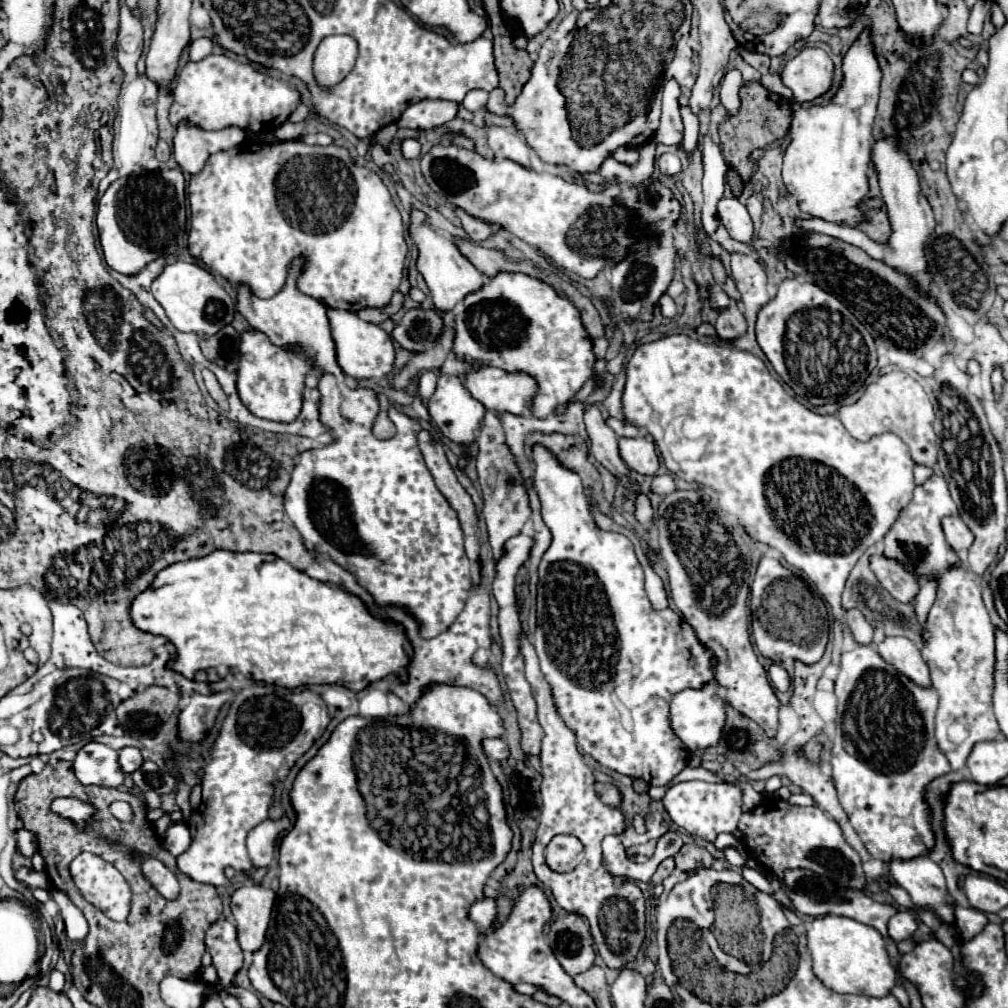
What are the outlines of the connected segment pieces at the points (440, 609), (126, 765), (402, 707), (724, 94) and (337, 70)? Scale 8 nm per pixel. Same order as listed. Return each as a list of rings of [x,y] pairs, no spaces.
[[[293,267],[283,291],[271,299],[257,299],[245,289],[237,287],[237,311],[249,321],[249,325],[265,333],[277,347],[293,347],[293,351],[305,353],[311,361],[311,369],[321,373],[317,389],[321,391],[321,421],[329,425],[335,441],[323,449],[305,451],[291,475],[291,483],[285,493],[285,511],[317,553],[329,555],[335,563],[351,571],[363,587],[375,597],[379,605],[401,605],[419,623],[421,635],[431,639],[445,631],[457,615],[463,611],[469,591],[473,589],[471,561],[463,549],[463,529],[455,509],[445,495],[437,489],[433,475],[429,473],[423,455],[417,447],[419,423],[409,419],[395,407],[389,409],[389,419],[395,423],[397,433],[387,441],[379,441],[373,435],[373,423],[379,413],[379,403],[373,389],[349,389],[345,375],[337,365],[335,341],[327,319],[327,307],[297,291],[299,267]]]
[[[125,747],[119,751],[119,763],[123,767],[125,773],[135,773],[141,765],[143,765],[143,757],[141,757],[141,751],[135,749],[135,747]]]
[[[389,693],[389,709],[391,709],[391,715],[407,715],[409,713],[409,705],[403,703],[399,697],[395,697],[393,693]]]
[[[729,69],[721,81],[721,103],[727,109],[727,113],[735,115],[739,111],[739,87],[741,87],[741,71]]]
[[[329,35],[321,41],[315,53],[313,71],[321,87],[341,81],[357,61],[357,41],[349,35]]]

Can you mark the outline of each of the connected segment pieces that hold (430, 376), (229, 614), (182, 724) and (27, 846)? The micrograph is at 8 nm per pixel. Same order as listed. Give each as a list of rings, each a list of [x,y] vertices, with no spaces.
[[[425,371],[419,377],[419,395],[423,397],[423,403],[427,403],[427,399],[433,395],[435,383],[437,383],[437,375],[433,371]]]
[[[213,551],[207,557],[201,559],[189,559],[189,561],[181,561],[181,563],[173,563],[169,567],[165,567],[163,571],[157,573],[155,581],[151,583],[151,587],[147,591],[143,591],[131,605],[131,619],[133,623],[141,629],[141,631],[149,631],[155,635],[163,635],[167,637],[175,647],[177,647],[177,655],[175,659],[169,661],[169,667],[173,671],[179,671],[181,675],[185,675],[187,679],[193,681],[203,681],[203,683],[213,683],[223,679],[227,673],[243,673],[249,679],[255,681],[263,681],[263,683],[273,683],[285,689],[295,689],[301,685],[345,685],[351,691],[361,691],[367,685],[385,679],[387,675],[397,675],[401,681],[407,681],[407,671],[409,671],[409,663],[413,659],[413,647],[407,639],[407,633],[401,625],[389,621],[389,619],[377,619],[369,613],[369,609],[365,607],[365,603],[339,587],[331,587],[323,581],[317,581],[313,577],[309,577],[307,573],[291,567],[287,561],[283,561],[277,555],[271,553],[235,553],[235,551]]]
[[[233,689],[209,695],[193,693],[189,705],[179,713],[179,737],[183,741],[201,741],[205,731],[215,723],[221,705],[229,703],[233,695]]]
[[[25,829],[17,831],[17,849],[23,857],[31,857],[33,853],[37,853],[37,837]]]

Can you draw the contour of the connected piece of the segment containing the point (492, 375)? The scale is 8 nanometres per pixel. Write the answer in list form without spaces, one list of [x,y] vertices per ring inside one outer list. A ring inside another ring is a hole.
[[[475,367],[471,373],[465,373],[463,385],[479,403],[483,403],[483,407],[493,409],[497,413],[505,411],[513,415],[525,415],[531,409],[533,397],[537,393],[537,381],[531,375],[521,373],[521,371],[507,373],[497,367]]]

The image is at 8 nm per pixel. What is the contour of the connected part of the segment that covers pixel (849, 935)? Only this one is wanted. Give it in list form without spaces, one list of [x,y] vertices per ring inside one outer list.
[[[837,915],[813,919],[807,931],[807,947],[813,957],[813,973],[823,981],[825,987],[833,989],[835,993],[883,997],[897,983],[897,973],[889,963],[881,933],[855,919]]]

